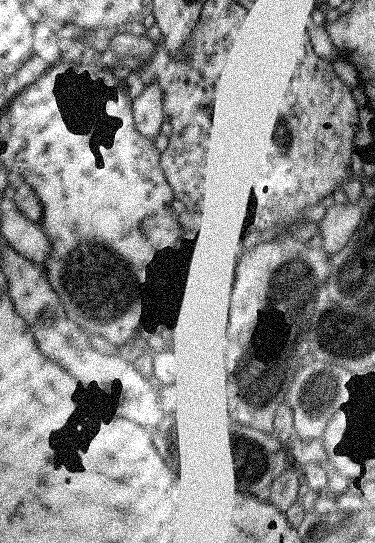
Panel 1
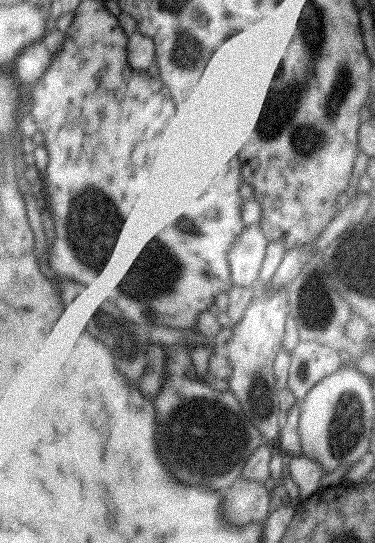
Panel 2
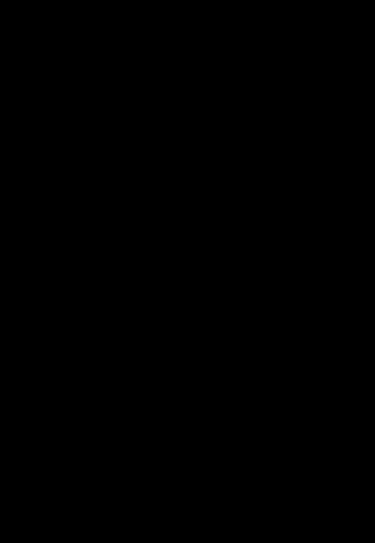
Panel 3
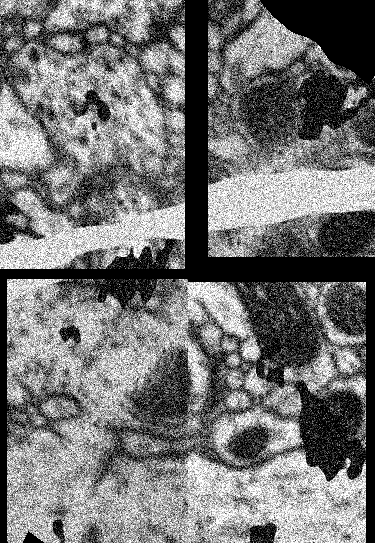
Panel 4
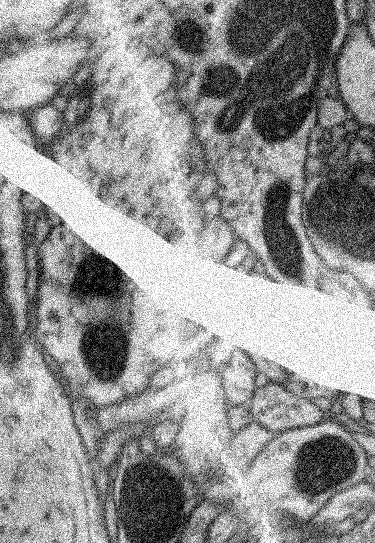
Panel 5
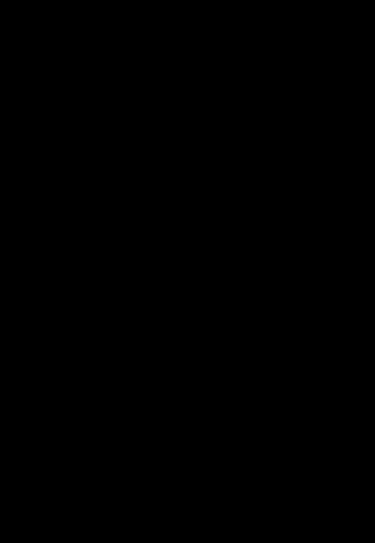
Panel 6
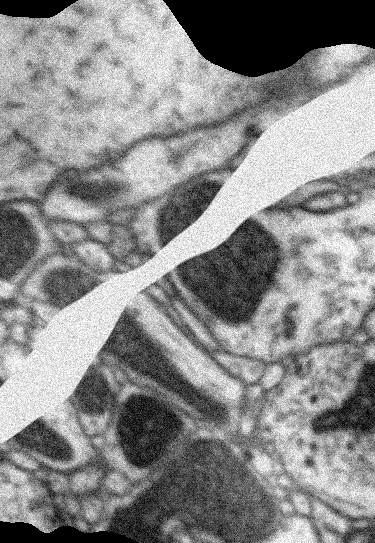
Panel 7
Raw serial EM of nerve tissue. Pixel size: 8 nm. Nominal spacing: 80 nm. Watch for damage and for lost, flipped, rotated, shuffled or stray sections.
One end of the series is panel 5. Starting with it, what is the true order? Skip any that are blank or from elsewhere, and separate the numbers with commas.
5, 2, 7, 1, 4

